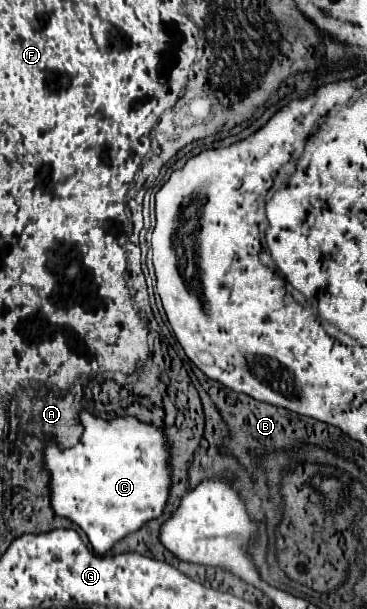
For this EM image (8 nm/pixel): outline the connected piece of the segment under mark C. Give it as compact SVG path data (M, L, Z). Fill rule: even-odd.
M89 412L81 414L83 436L73 448L59 450L57 444L45 444L45 468L51 472L51 506L55 514L65 516L81 526L97 554L107 552L117 540L129 532L139 530L147 520L157 518L163 512L169 494L169 472L167 472L167 450L165 436L159 428L143 424L131 416L101 420Z

